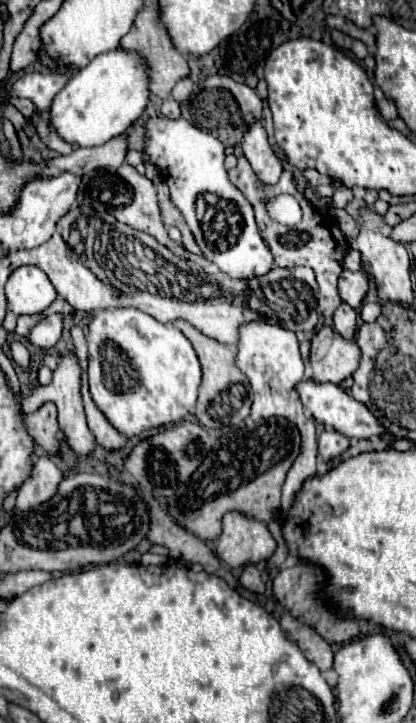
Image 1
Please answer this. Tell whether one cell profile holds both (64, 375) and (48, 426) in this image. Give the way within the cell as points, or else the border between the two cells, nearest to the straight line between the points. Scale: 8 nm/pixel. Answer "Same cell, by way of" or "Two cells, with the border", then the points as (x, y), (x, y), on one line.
Two cells, with the border (23, 413), (34, 413), (34, 411), (38, 411), (38, 408), (41, 406), (42, 401), (53, 401), (55, 403), (55, 406), (57, 407), (58, 425)

